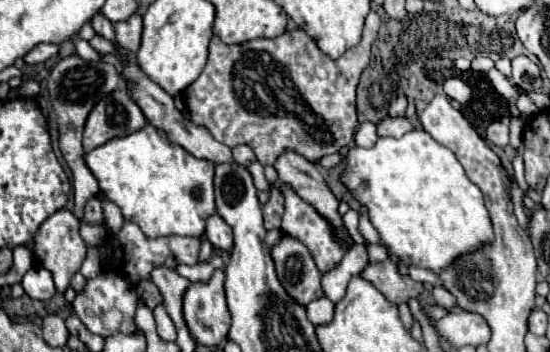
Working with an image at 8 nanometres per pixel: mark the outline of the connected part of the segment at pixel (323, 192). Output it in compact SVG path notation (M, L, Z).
M286 149L286 153L280 153L280 155L278 155L278 159L276 159L276 163L274 163L274 169L278 171L278 179L280 179L282 183L290 185L306 203L310 203L310 205L330 223L332 233L334 233L334 239L336 239L342 247L350 249L350 247L354 245L354 241L352 241L352 237L348 235L348 231L346 231L346 227L344 227L344 223L342 223L342 215L338 213L338 199L336 199L334 193L328 189L324 177L322 177L320 171L316 169L316 165L310 163L310 161L306 161L302 155L298 155L298 153Z

